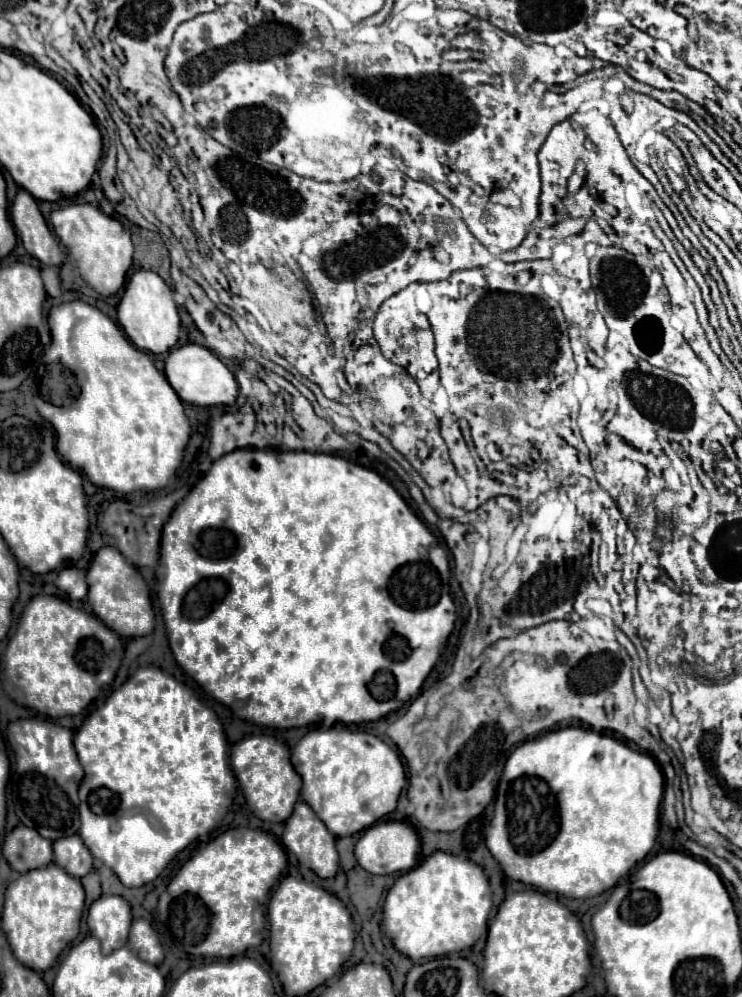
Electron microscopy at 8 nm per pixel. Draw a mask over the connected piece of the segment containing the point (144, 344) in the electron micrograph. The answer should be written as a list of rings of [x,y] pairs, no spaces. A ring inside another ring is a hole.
[[[138,269],[130,277],[126,291],[118,303],[118,321],[128,339],[138,349],[150,351],[154,355],[170,351],[170,347],[174,347],[180,337],[180,317],[178,317],[178,307],[172,299],[172,291],[164,283],[164,279],[154,271]]]

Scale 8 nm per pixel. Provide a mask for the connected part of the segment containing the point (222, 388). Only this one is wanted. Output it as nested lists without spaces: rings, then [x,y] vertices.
[[[188,343],[184,347],[172,349],[166,357],[164,367],[168,383],[174,387],[178,397],[186,403],[194,403],[200,407],[212,407],[212,405],[234,405],[238,397],[238,383],[232,375],[232,371],[206,347]]]

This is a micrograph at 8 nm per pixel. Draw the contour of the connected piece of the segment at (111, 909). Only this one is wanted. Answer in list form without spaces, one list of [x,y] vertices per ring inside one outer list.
[[[102,895],[88,909],[88,929],[100,939],[102,953],[112,953],[126,945],[132,923],[130,905],[124,897]]]

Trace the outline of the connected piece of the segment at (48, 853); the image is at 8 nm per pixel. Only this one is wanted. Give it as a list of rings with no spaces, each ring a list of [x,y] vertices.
[[[18,825],[6,835],[2,855],[8,859],[12,869],[26,873],[38,867],[46,867],[52,861],[52,841],[42,839],[38,831],[26,825]]]

